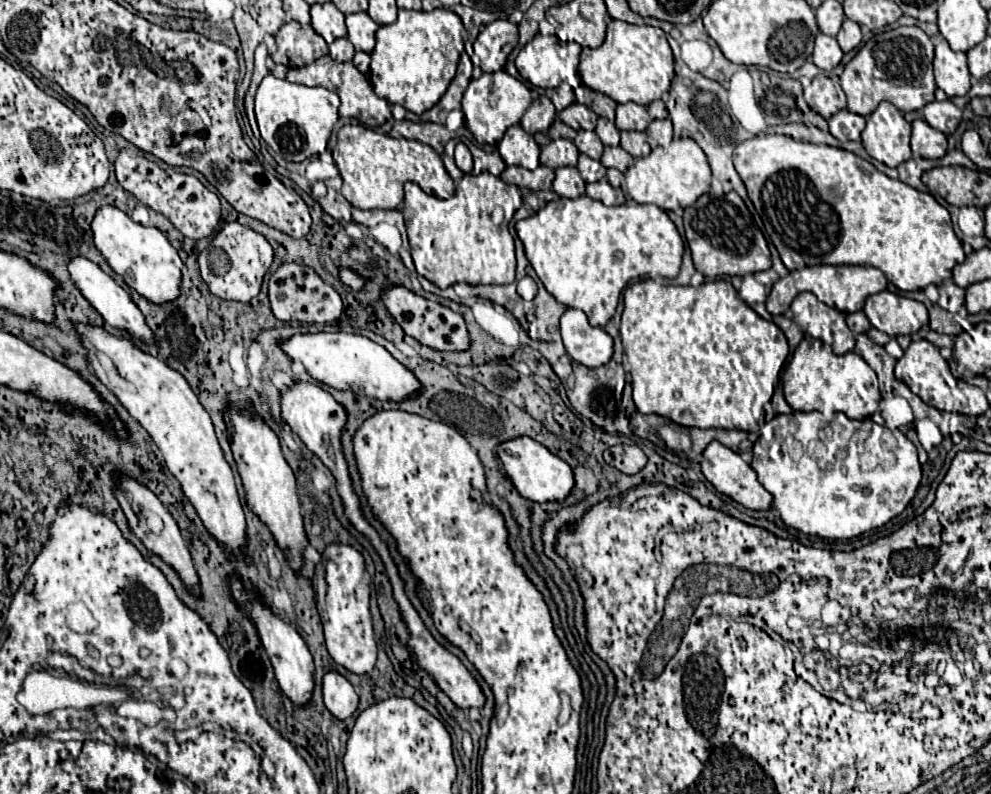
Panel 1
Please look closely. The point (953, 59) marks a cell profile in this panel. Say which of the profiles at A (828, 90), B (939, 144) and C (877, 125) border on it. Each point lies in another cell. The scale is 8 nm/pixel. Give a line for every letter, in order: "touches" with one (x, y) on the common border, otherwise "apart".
A: apart
B: apart
C: apart

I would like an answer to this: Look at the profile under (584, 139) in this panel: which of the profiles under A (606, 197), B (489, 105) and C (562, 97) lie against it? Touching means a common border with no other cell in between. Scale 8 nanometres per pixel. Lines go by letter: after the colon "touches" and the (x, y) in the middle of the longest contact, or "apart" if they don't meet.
A: apart
B: apart
C: apart

